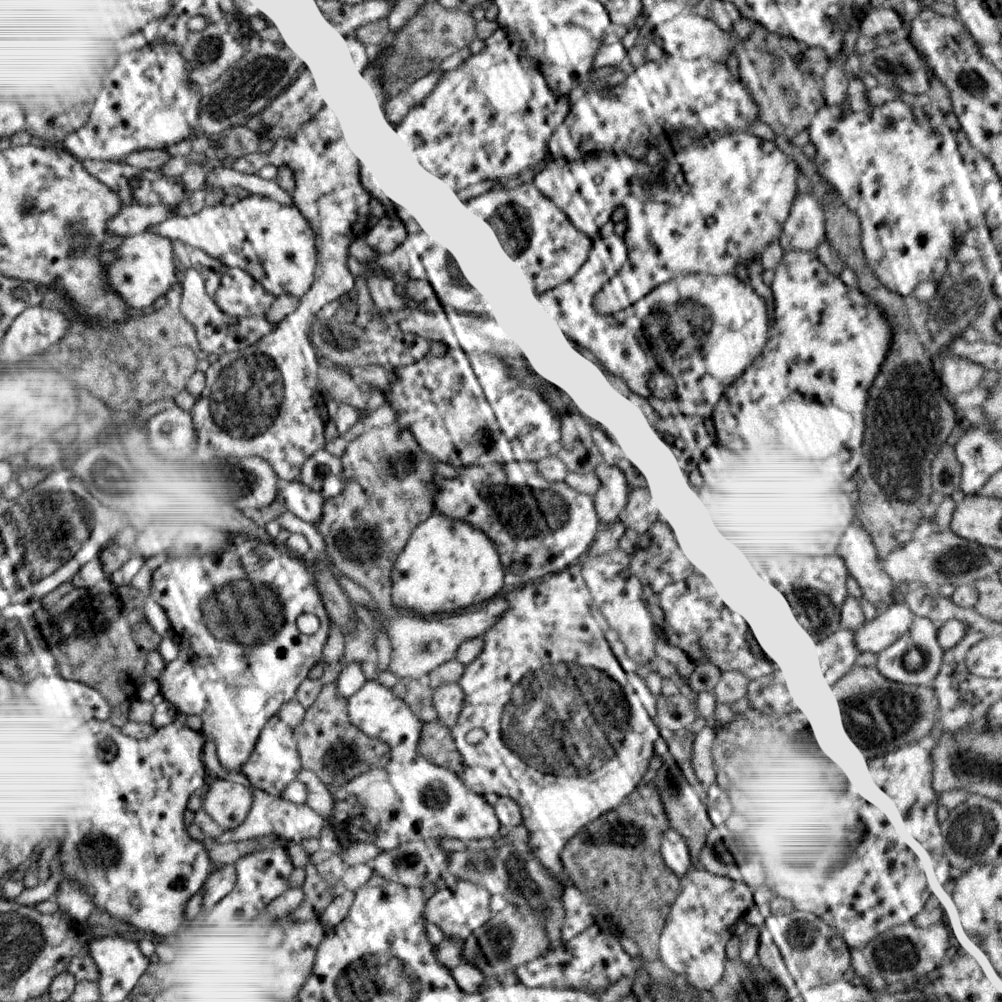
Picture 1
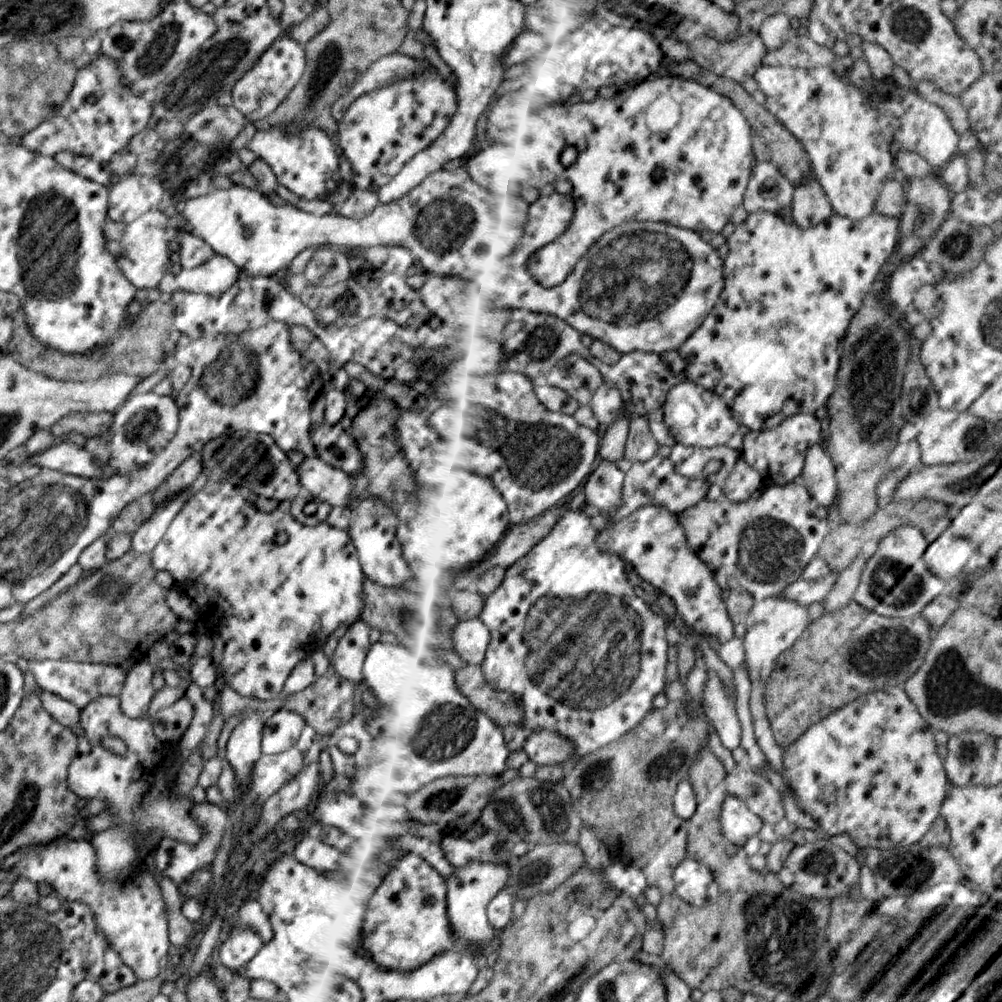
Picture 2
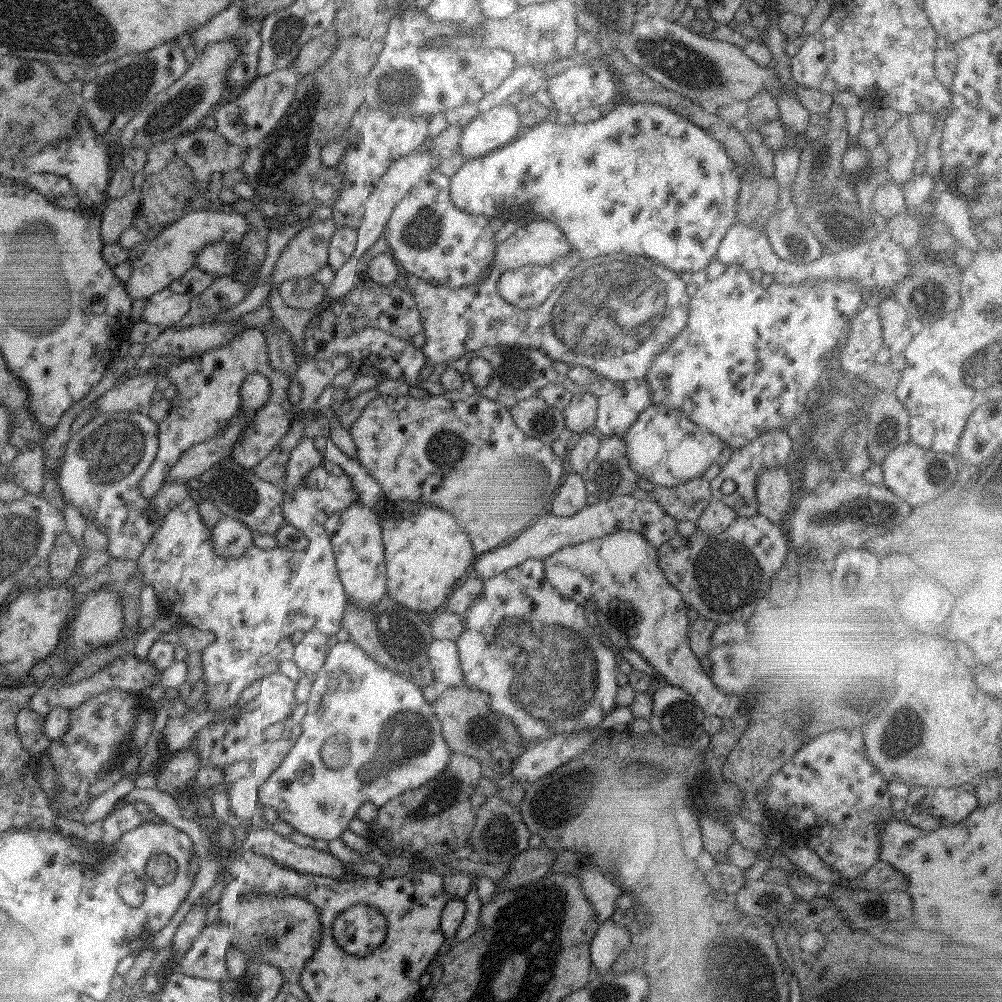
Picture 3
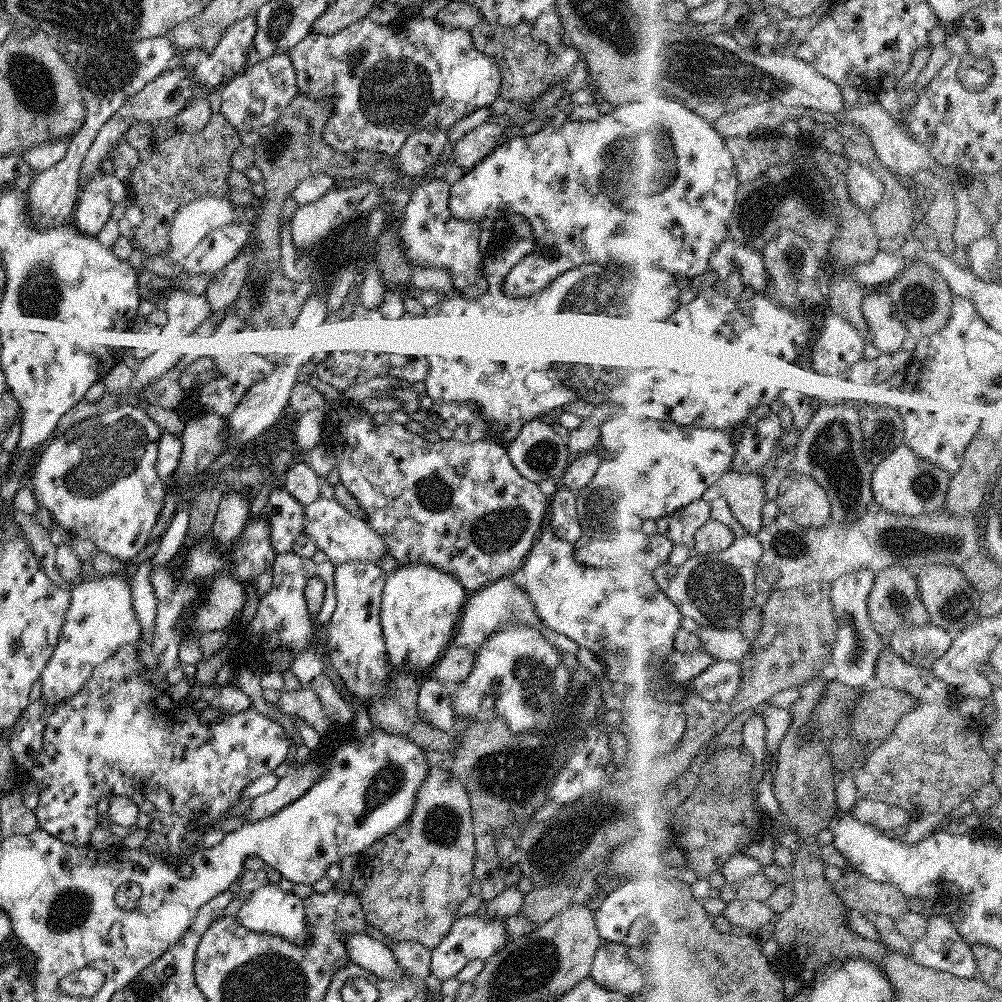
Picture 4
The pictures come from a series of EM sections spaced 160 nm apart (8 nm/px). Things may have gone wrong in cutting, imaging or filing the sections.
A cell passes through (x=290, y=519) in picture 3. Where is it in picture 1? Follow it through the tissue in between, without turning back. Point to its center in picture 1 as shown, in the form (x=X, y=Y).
(x=303, y=502)

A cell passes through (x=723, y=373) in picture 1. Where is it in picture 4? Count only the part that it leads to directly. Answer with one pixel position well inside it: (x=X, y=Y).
(x=605, y=312)

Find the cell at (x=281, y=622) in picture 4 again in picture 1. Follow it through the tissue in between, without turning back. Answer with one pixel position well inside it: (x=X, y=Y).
(x=235, y=617)

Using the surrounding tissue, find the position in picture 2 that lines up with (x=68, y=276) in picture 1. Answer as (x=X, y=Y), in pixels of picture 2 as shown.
(x=40, y=271)

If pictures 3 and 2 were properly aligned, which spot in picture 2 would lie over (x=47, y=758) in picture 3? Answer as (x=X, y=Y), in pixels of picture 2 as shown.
(x=86, y=741)

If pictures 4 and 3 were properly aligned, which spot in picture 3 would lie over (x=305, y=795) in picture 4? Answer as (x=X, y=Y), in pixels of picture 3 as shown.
(x=310, y=746)

